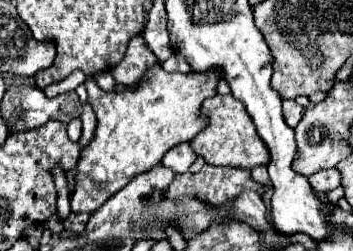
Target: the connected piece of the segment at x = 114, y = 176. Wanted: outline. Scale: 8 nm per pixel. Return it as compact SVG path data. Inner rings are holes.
M159 64L145 74L135 90L105 92L93 78L87 78L85 86L89 102L97 114L97 128L77 162L71 210L93 214L135 176L161 164L167 150L193 140L207 124L207 120L199 114L201 102L215 94L217 82L219 74L213 72L167 74Z

